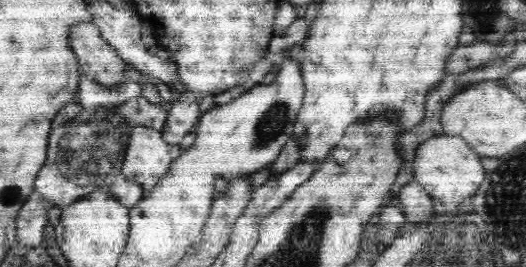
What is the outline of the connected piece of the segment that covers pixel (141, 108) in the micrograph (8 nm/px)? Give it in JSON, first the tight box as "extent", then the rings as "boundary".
{"extent":[114,95,168,130],"boundary":[[[142,95],[120,104],[119,109],[114,112],[122,116],[122,119],[128,120],[128,126],[133,128],[136,125],[144,125],[161,130],[168,117],[167,106],[149,103]]]}

